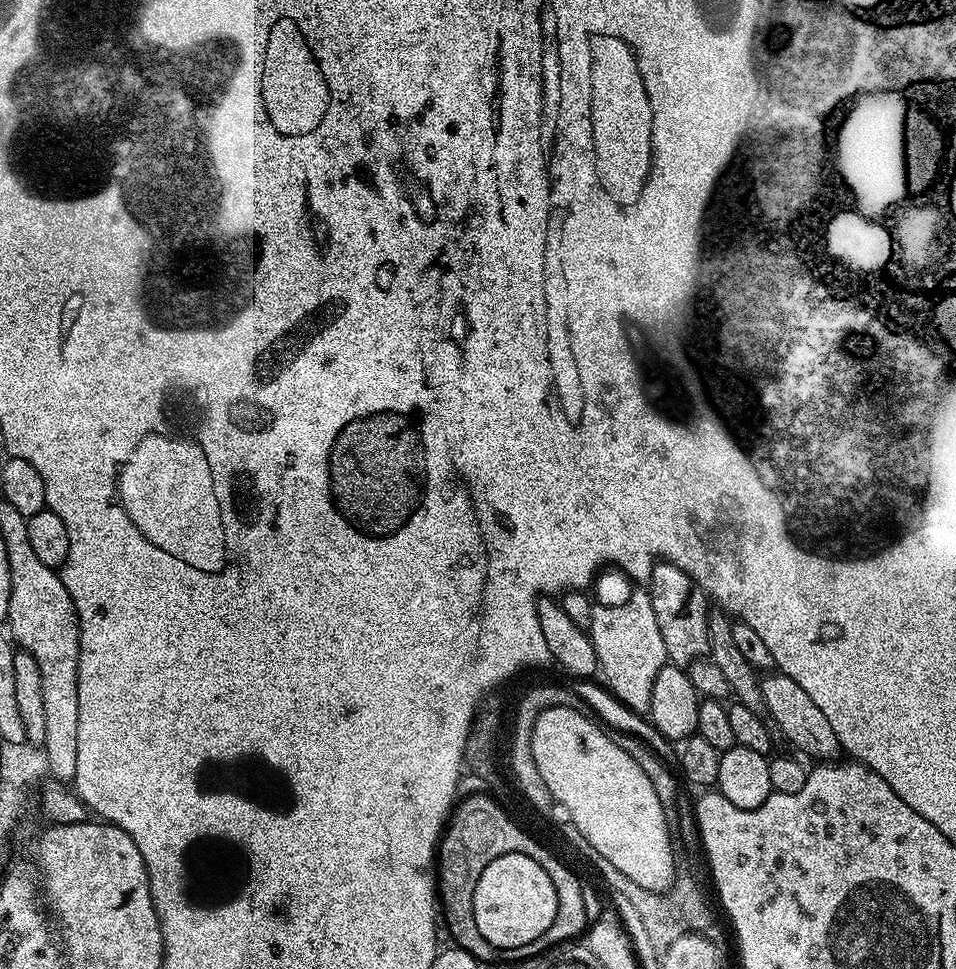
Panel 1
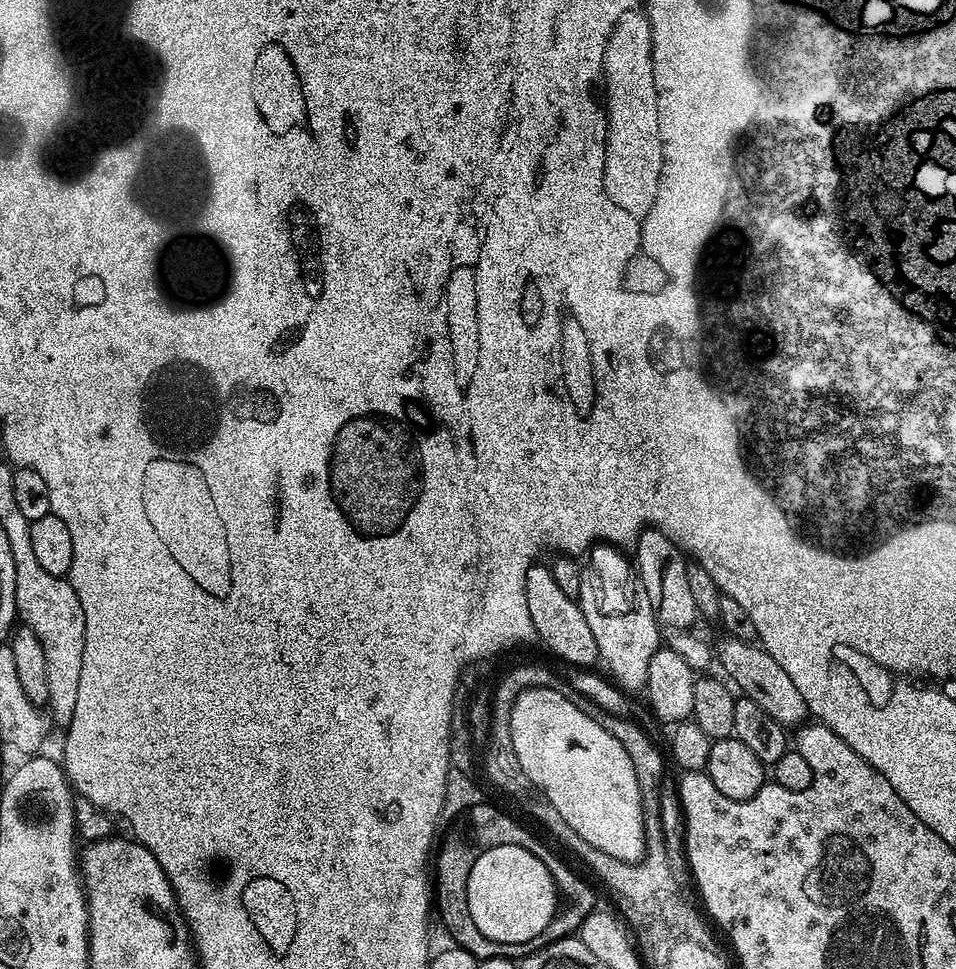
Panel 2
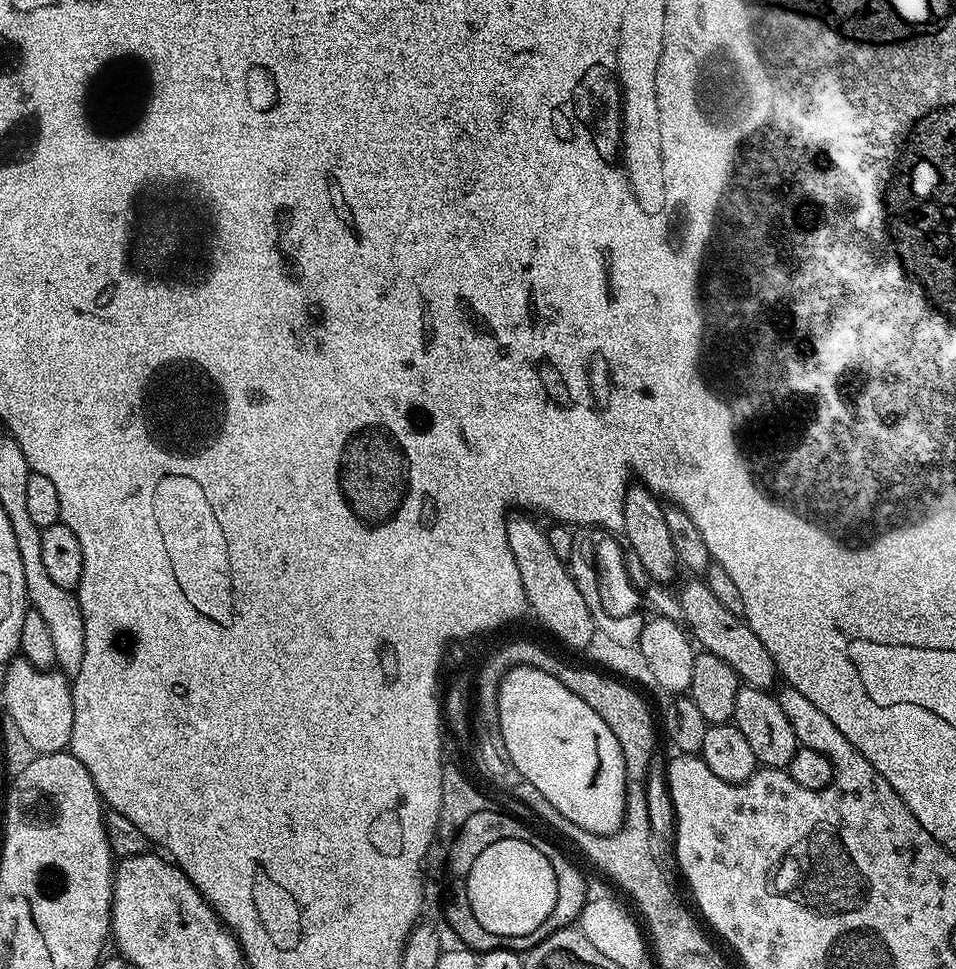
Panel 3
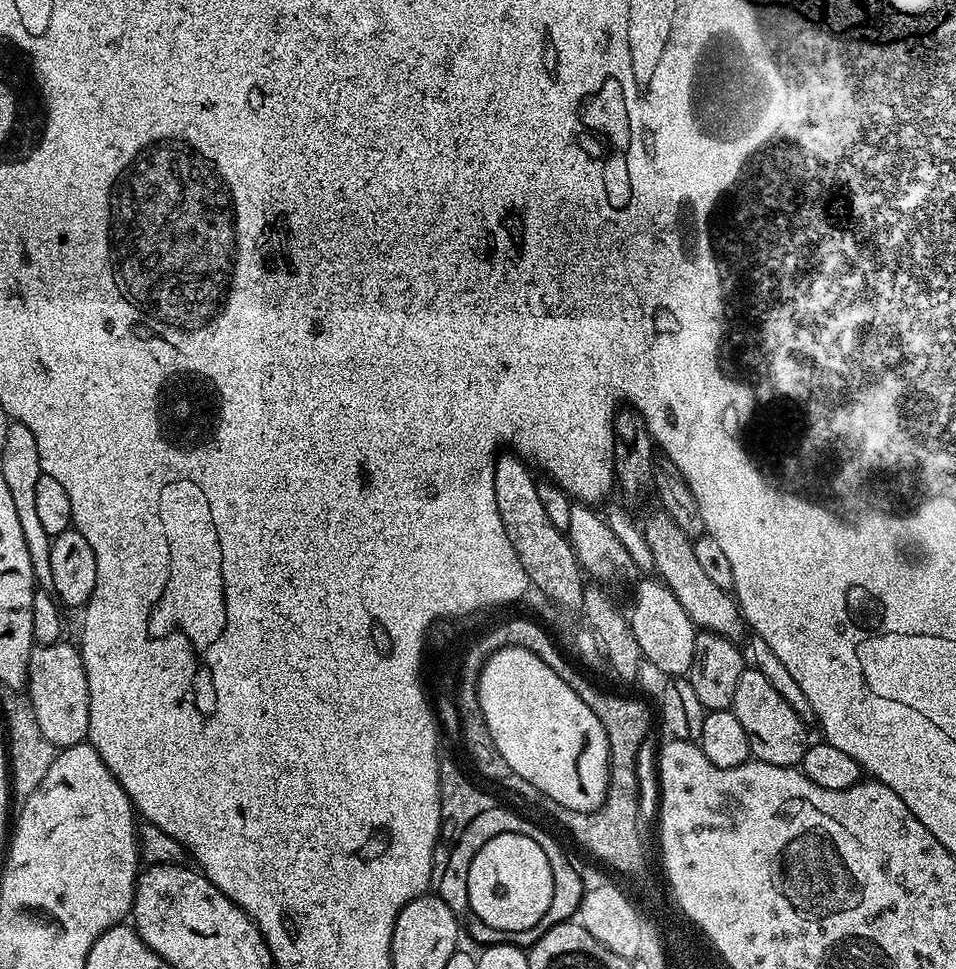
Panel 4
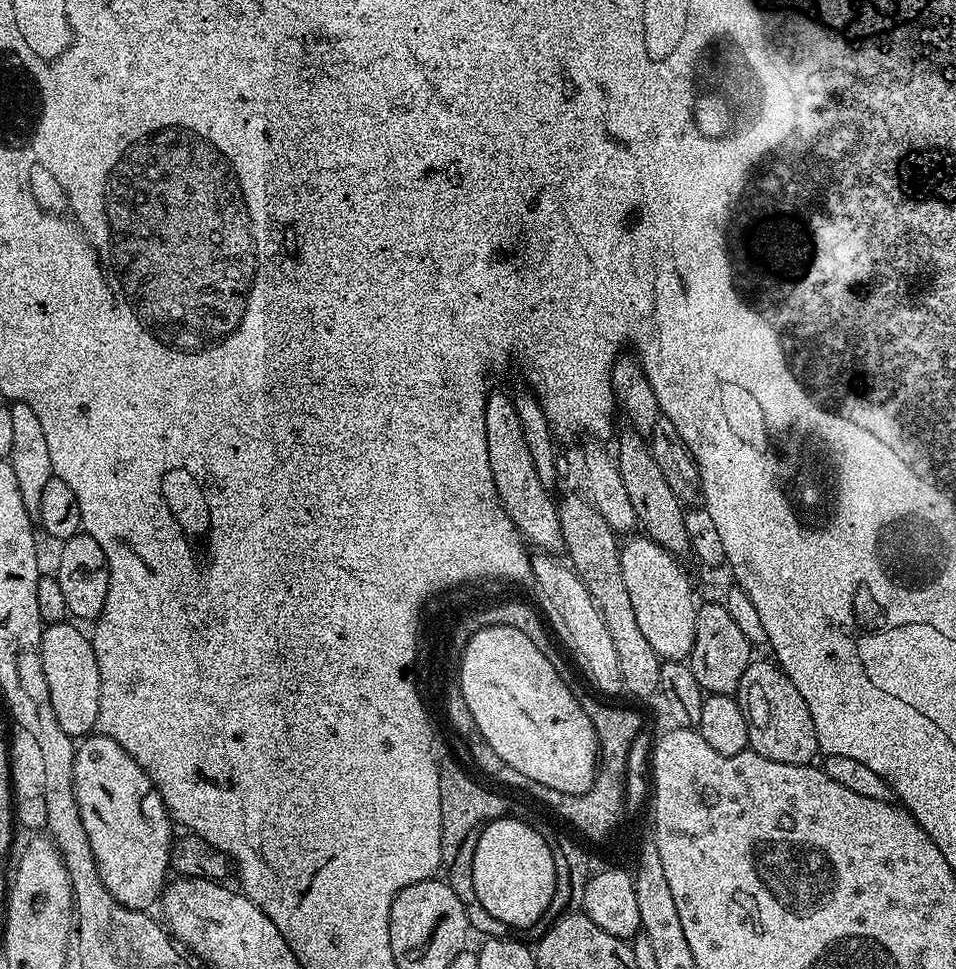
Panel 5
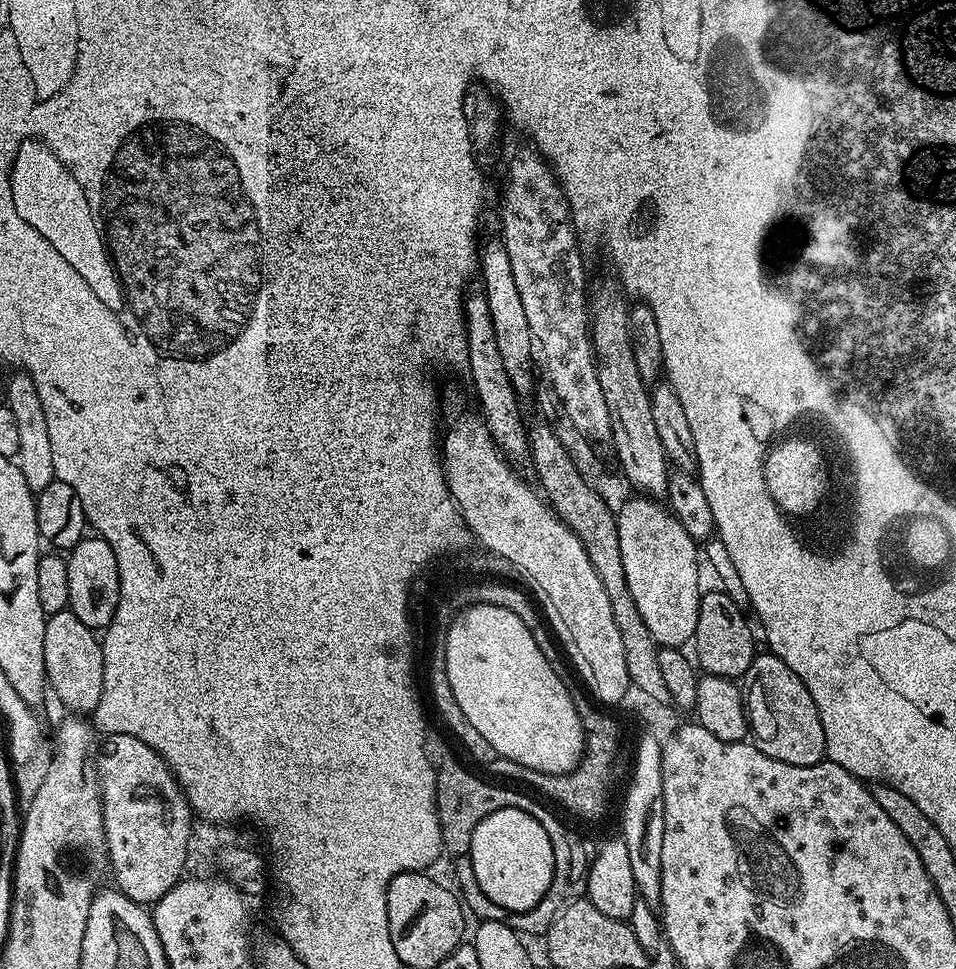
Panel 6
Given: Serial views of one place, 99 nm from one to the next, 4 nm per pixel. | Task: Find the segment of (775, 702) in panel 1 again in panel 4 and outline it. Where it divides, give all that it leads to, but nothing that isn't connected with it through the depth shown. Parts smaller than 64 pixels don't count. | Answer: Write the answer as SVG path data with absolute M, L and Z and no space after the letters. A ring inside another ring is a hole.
M655 510L642 520L642 529L646 543L654 558L655 575L682 602L682 610L691 618L697 629L713 632L719 636L740 638L746 632L746 625L739 604L733 593L722 590L710 579L698 558L694 555L693 537L682 534L682 530L674 523L674 518L663 510Z

